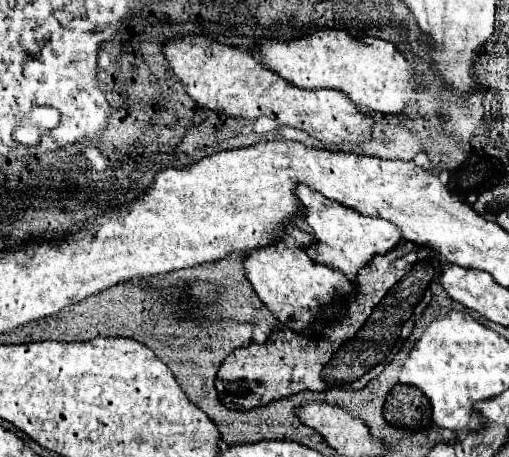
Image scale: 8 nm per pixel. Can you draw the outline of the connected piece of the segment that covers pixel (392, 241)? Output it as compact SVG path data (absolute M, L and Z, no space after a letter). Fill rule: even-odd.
M301 184L295 188L295 194L299 196L301 204L305 206L307 224L313 228L315 244L311 244L307 248L307 254L317 264L323 264L323 266L327 266L331 270L337 270L341 274L351 270L357 276L359 270L365 268L371 262L373 256L387 254L401 242L399 228L395 224L391 224L389 220L363 216L363 214L359 214L351 208L345 208L343 204L339 204L335 200L329 200L323 194L313 192L311 188L301 186Z

